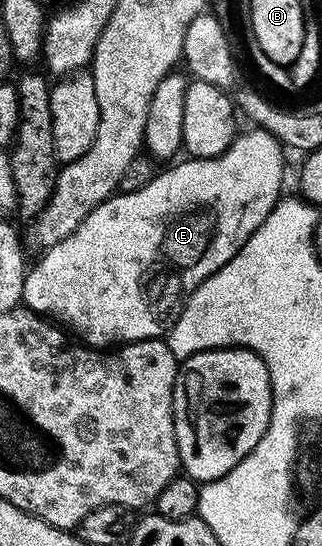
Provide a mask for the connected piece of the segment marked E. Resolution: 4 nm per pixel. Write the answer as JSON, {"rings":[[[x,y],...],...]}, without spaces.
{"rings":[[[259,129],[250,130],[252,131],[246,131],[243,135],[242,132],[235,134],[234,140],[230,142],[224,153],[220,153],[211,159],[183,158],[183,163],[175,162],[170,165],[175,165],[175,167],[170,167],[167,171],[159,170],[154,179],[148,181],[148,185],[144,185],[144,189],[115,193],[104,200],[101,205],[92,209],[84,217],[83,223],[72,234],[64,237],[64,241],[60,241],[41,256],[42,263],[36,264],[35,267],[33,264],[27,270],[24,289],[22,290],[22,303],[29,310],[43,317],[53,317],[55,320],[61,321],[71,332],[73,332],[72,330],[79,331],[83,335],[81,338],[95,349],[106,349],[111,345],[135,343],[141,339],[157,339],[165,336],[169,332],[170,326],[178,320],[178,315],[182,312],[183,306],[192,292],[209,275],[215,275],[224,264],[232,261],[234,254],[246,244],[252,233],[256,233],[256,229],[260,229],[260,225],[268,217],[268,213],[272,213],[274,206],[278,204],[280,198],[278,190],[282,187],[282,153],[284,153],[284,147],[270,132]]]}

